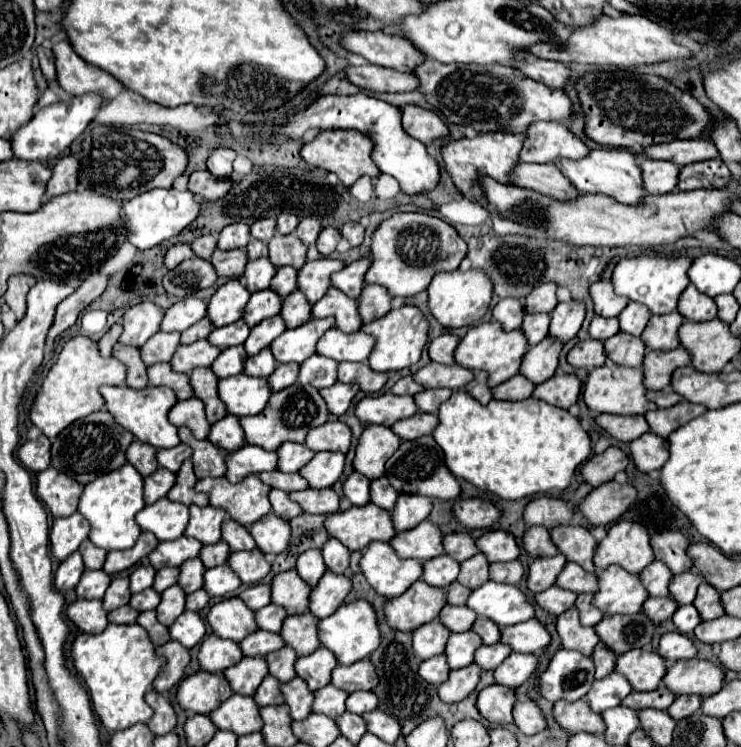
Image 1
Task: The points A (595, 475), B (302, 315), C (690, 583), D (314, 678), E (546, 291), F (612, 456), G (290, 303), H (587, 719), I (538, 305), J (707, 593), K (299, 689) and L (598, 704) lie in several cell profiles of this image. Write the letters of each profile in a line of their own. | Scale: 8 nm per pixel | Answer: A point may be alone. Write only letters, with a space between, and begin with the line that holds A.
A F
B G
C
D
E I
H
J
K
L

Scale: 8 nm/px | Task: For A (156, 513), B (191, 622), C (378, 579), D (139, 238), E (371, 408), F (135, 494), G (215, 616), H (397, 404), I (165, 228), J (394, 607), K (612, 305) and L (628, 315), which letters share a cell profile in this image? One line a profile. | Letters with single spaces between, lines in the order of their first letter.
A
B
C
D I
E H
F
G
J
K
L

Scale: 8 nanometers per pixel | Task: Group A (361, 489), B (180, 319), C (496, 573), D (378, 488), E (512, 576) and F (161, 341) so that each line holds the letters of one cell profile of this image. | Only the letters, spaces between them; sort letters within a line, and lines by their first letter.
A
B
C E
D
F

